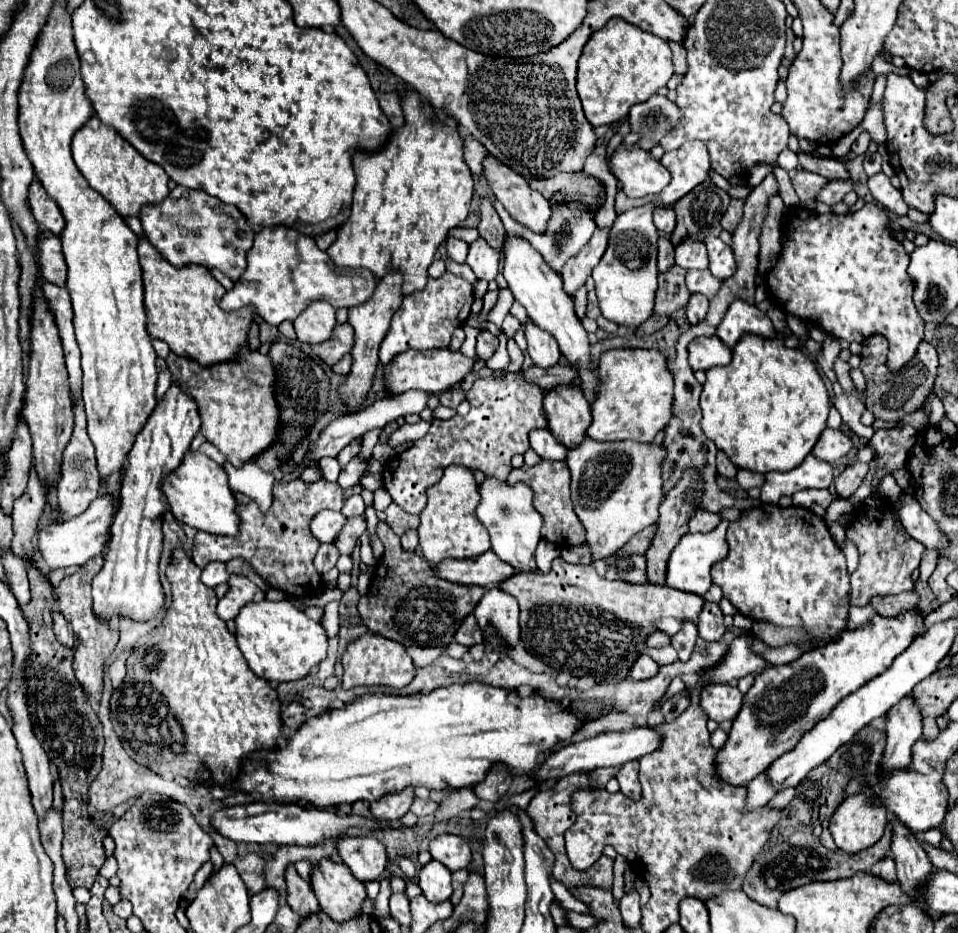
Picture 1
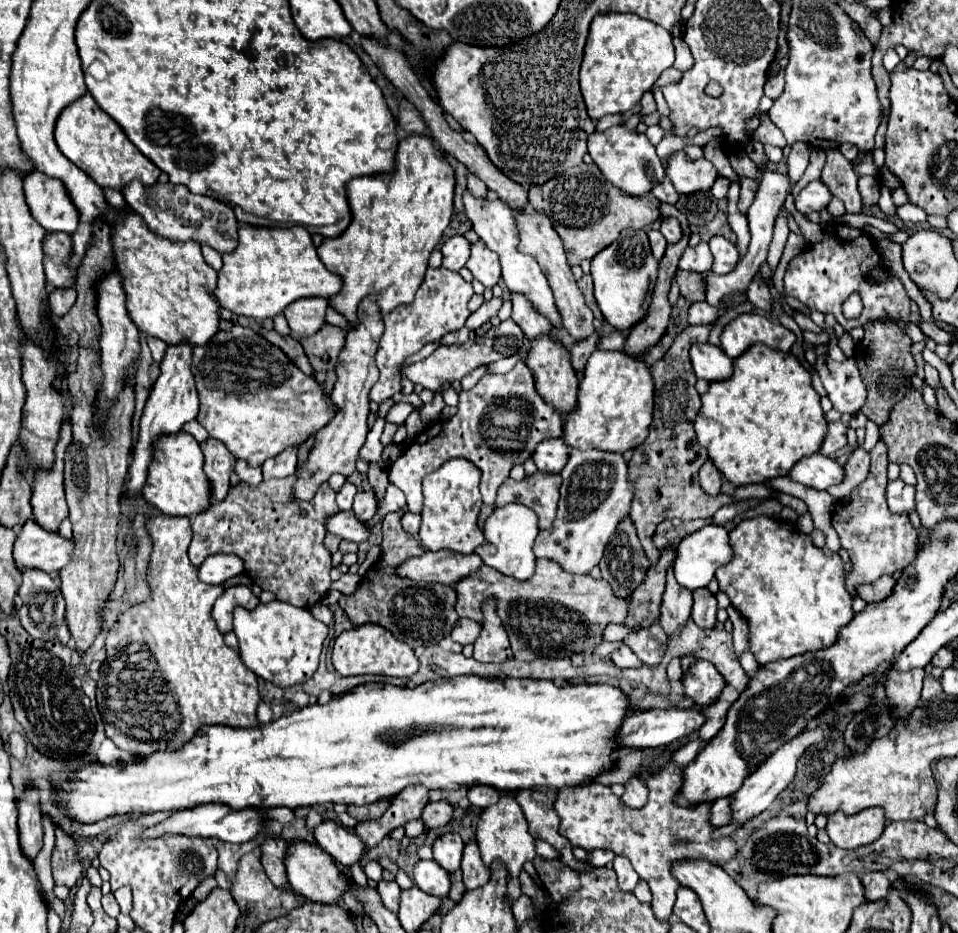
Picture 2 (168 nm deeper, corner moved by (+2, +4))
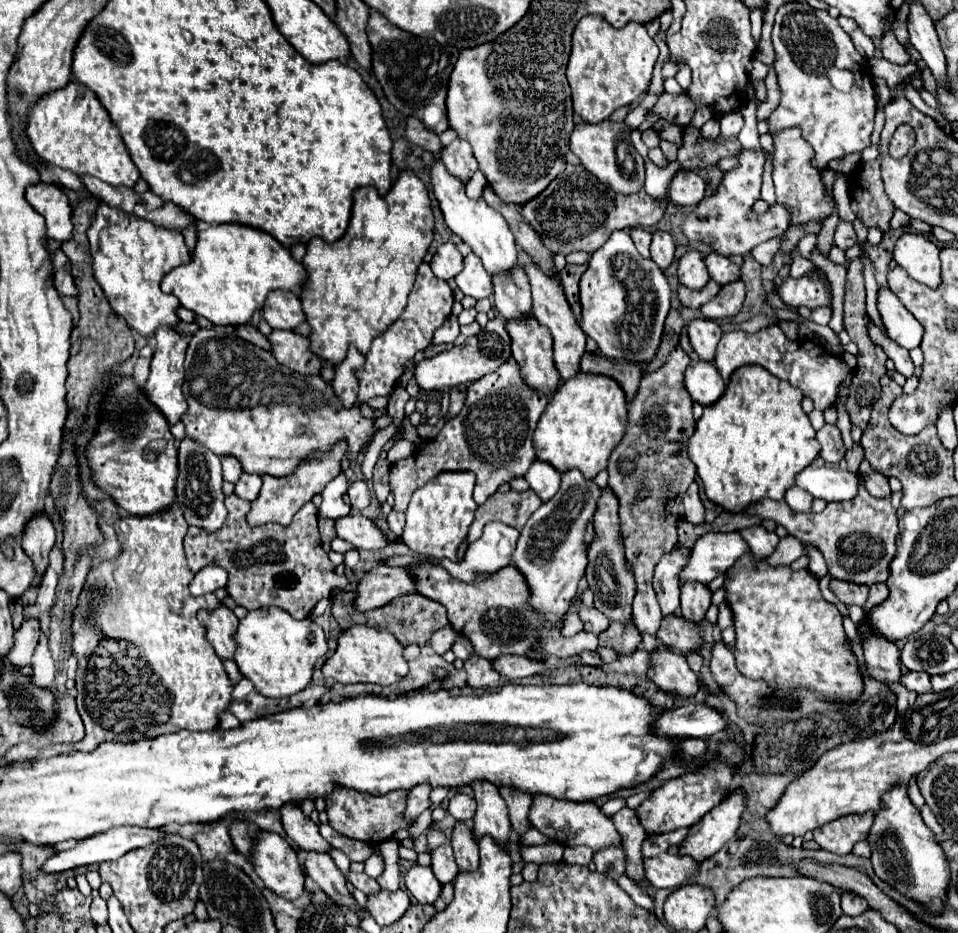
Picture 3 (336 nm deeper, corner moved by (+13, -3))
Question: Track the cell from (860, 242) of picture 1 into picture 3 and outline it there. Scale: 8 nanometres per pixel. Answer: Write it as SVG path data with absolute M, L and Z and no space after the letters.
M811 270L801 278L787 276L783 284L777 286L777 294L791 308L807 306L815 310L819 306L831 306L831 292L827 288L827 280L823 280L817 270Z

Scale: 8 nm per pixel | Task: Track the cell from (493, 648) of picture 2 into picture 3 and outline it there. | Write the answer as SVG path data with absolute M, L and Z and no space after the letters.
M471 654L463 670L467 672L467 684L473 688L493 688L499 682L499 672L493 668L493 662L479 654Z

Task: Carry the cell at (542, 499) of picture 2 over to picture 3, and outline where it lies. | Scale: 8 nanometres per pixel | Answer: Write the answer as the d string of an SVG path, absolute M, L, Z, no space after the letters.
M525 490L525 492L495 492L493 496L487 498L487 502L483 506L477 508L475 512L475 520L471 524L467 542L473 542L481 536L483 526L491 520L499 520L505 522L517 530L523 530L523 526L527 524L529 516L541 506L541 498L533 492L533 490Z

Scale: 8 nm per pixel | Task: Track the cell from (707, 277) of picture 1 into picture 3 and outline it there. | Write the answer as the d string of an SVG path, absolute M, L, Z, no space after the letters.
M735 280L731 284L721 286L719 294L713 300L709 300L707 304L703 304L699 310L705 318L711 318L711 320L731 318L741 310L743 298L745 298L743 280Z

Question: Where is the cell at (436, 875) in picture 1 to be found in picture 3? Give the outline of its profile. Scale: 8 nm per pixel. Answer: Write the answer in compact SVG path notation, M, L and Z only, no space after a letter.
M413 866L405 874L405 886L413 898L421 904L433 904L441 894L441 884L427 866Z

